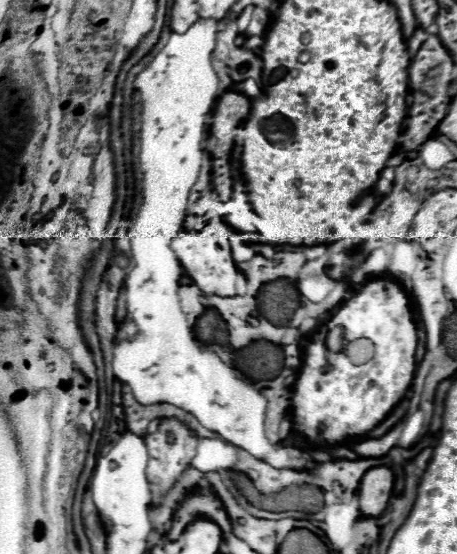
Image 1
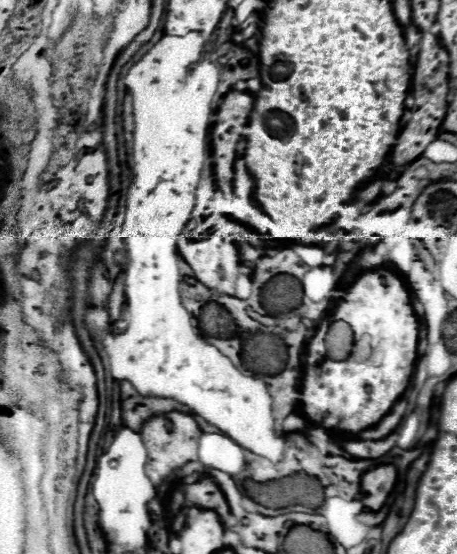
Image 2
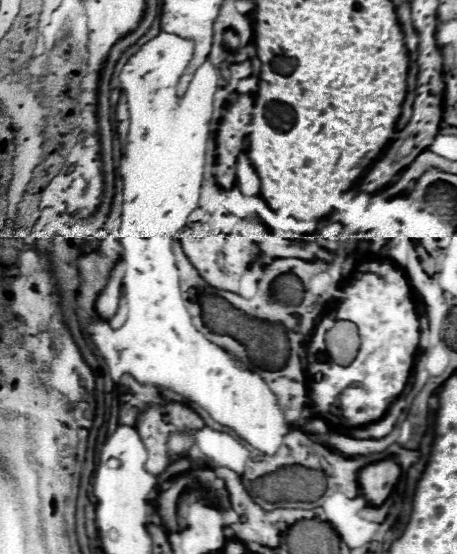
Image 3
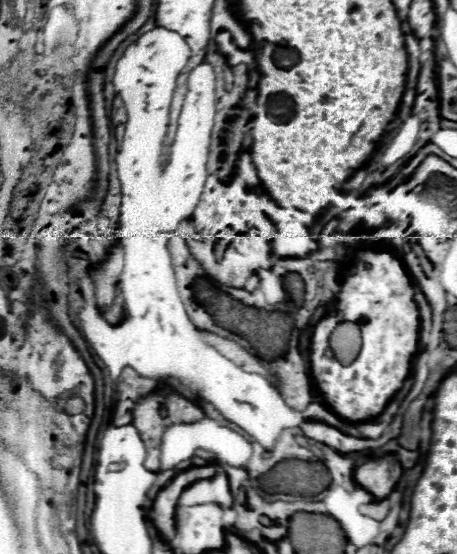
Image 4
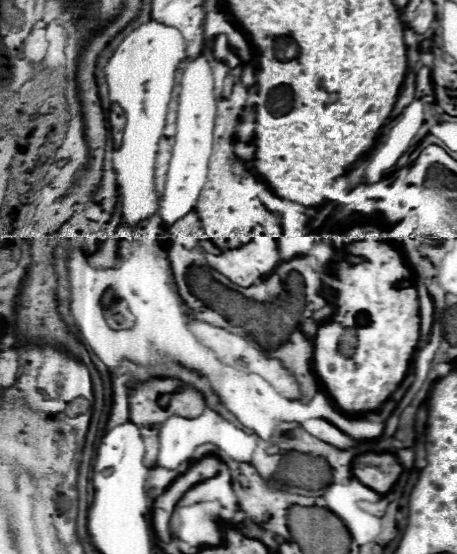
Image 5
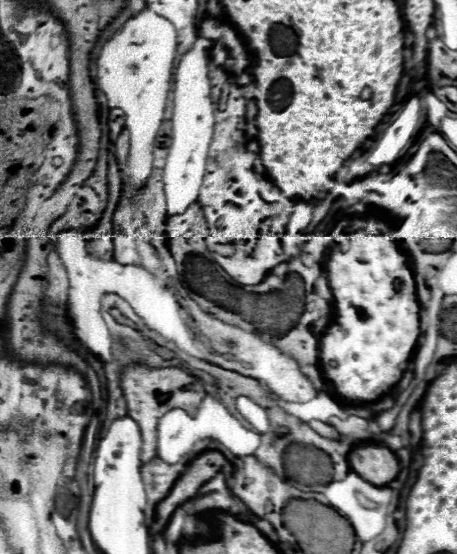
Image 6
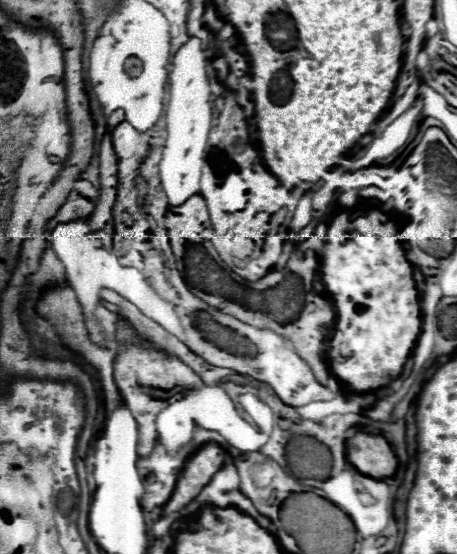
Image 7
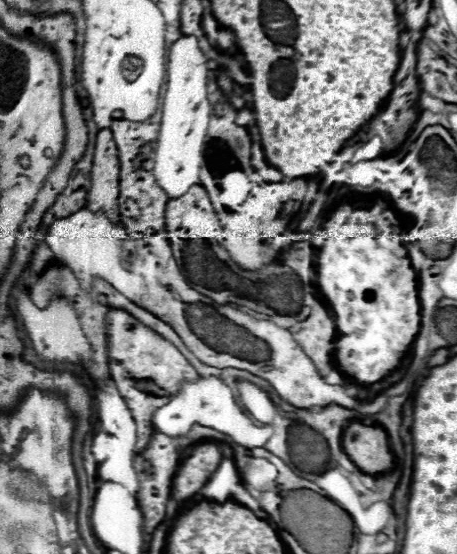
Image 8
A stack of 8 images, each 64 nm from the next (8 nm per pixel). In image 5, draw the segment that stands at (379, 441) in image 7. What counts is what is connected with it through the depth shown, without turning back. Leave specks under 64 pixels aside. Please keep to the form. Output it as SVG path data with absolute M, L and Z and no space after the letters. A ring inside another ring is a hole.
M362 454L354 458L354 478L378 494L390 492L402 474L402 466L392 454Z

